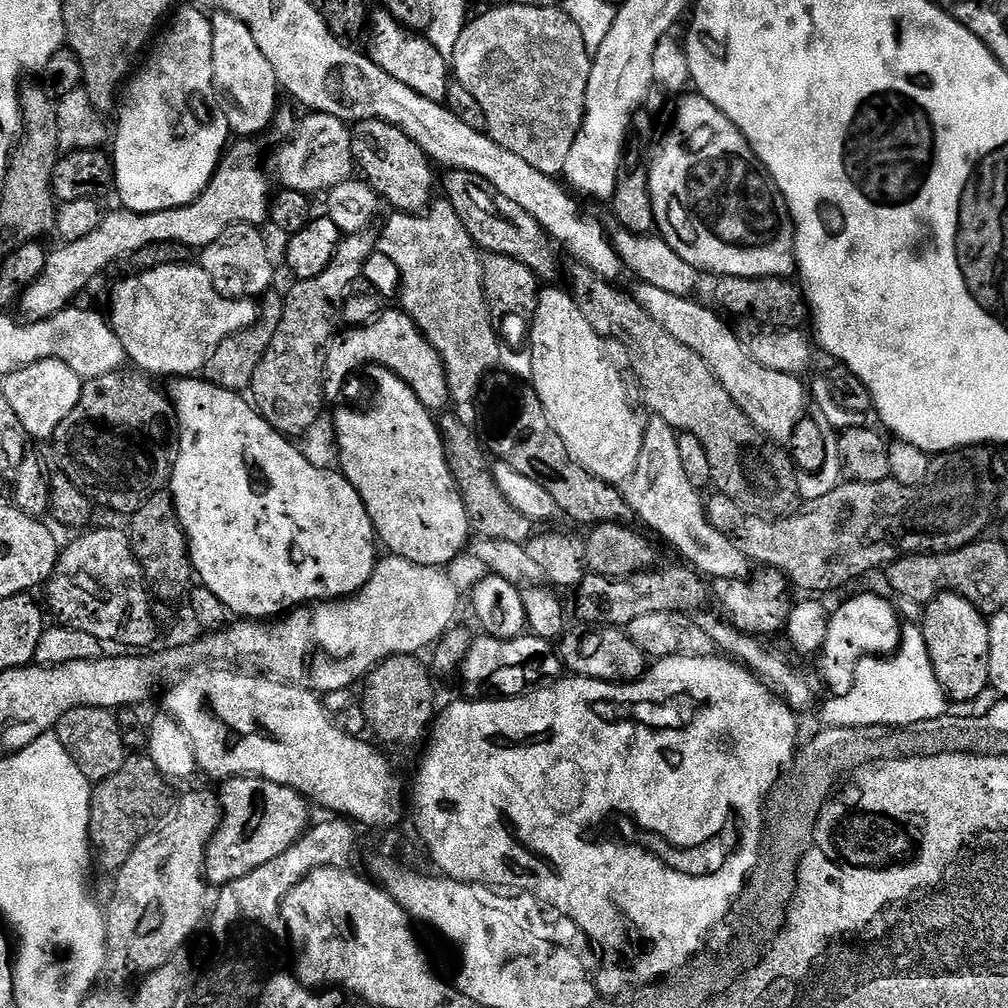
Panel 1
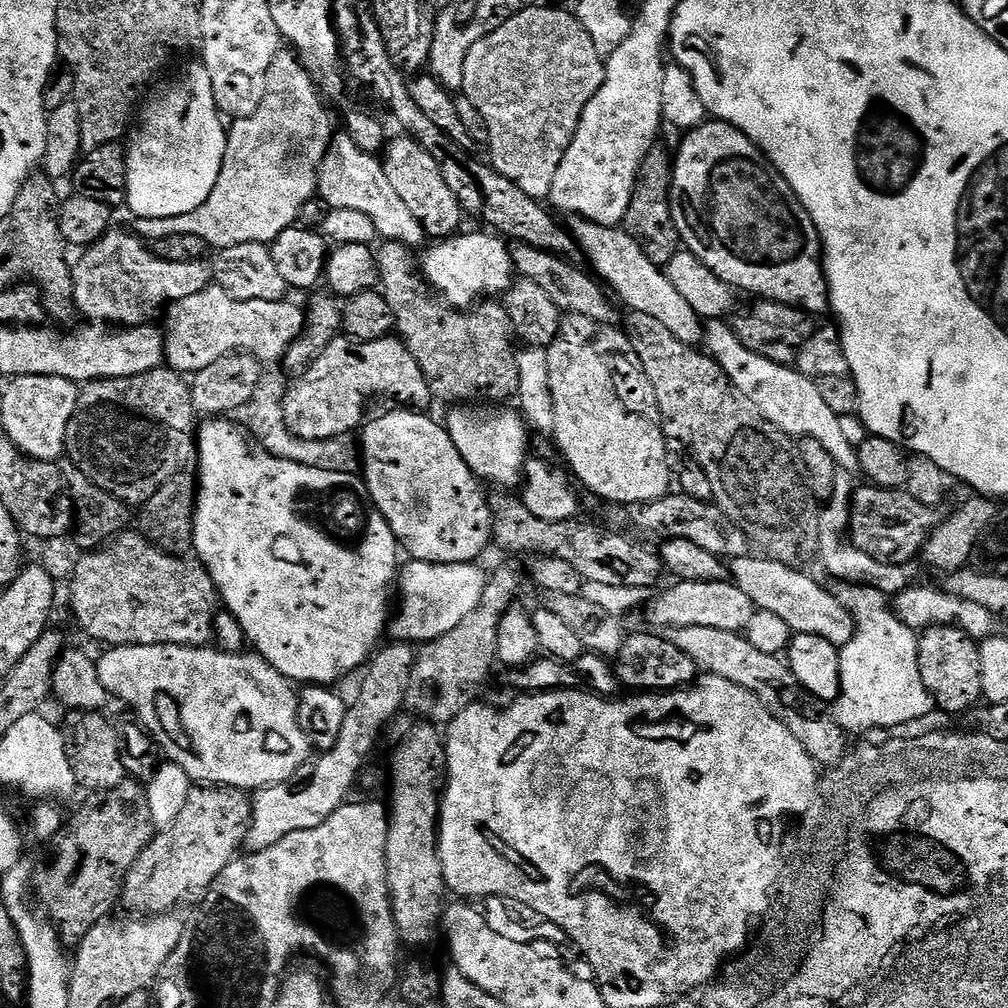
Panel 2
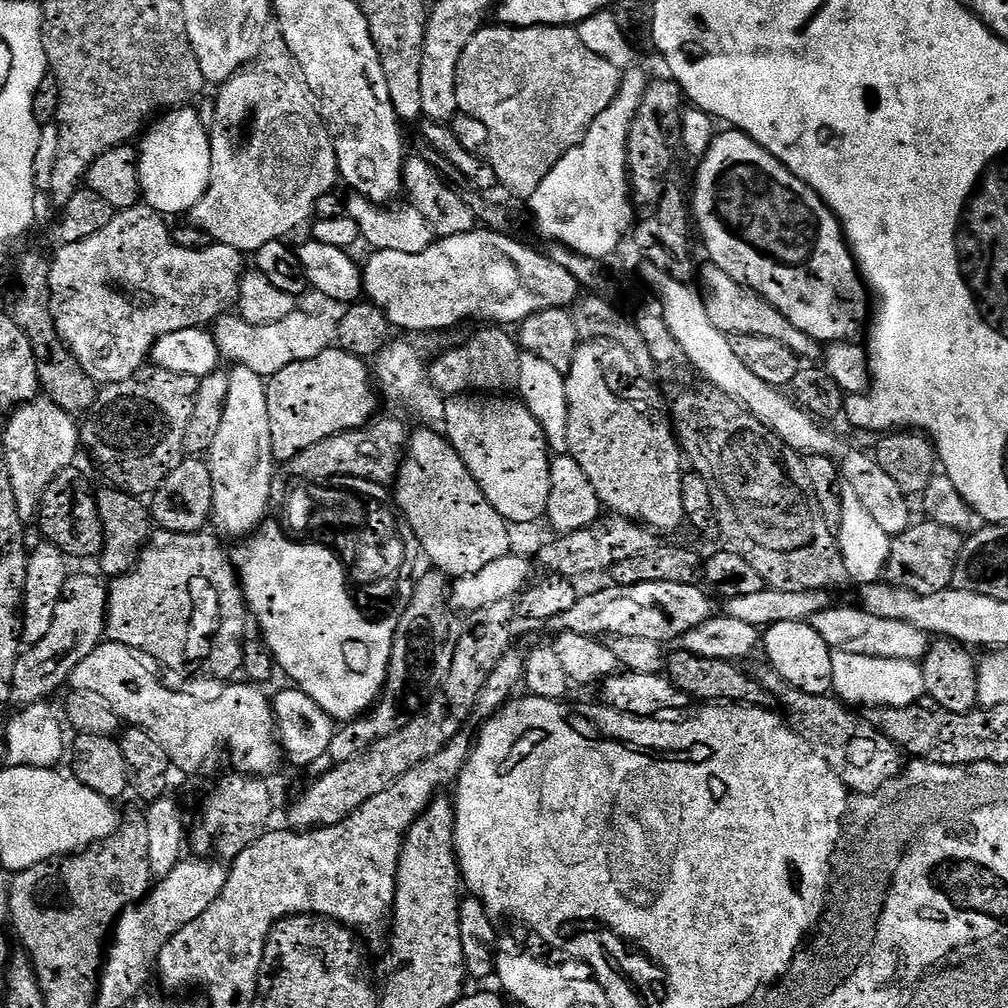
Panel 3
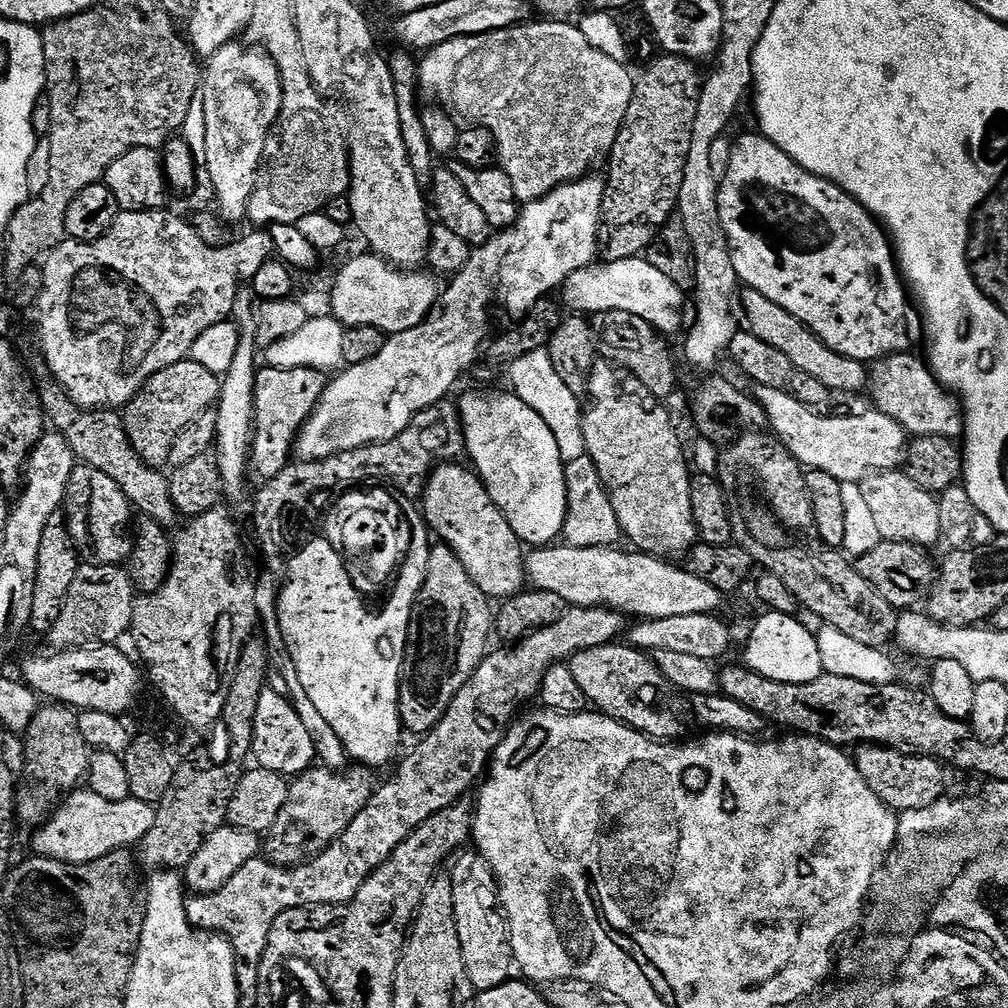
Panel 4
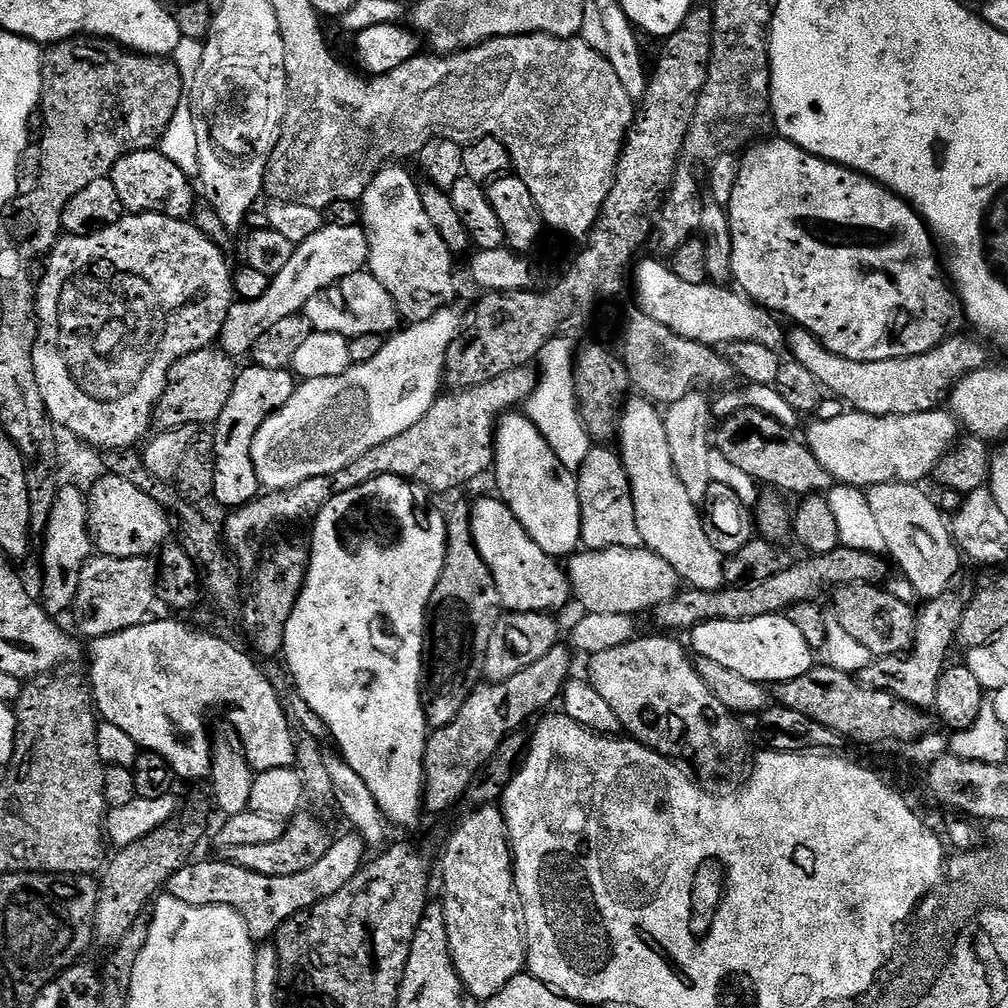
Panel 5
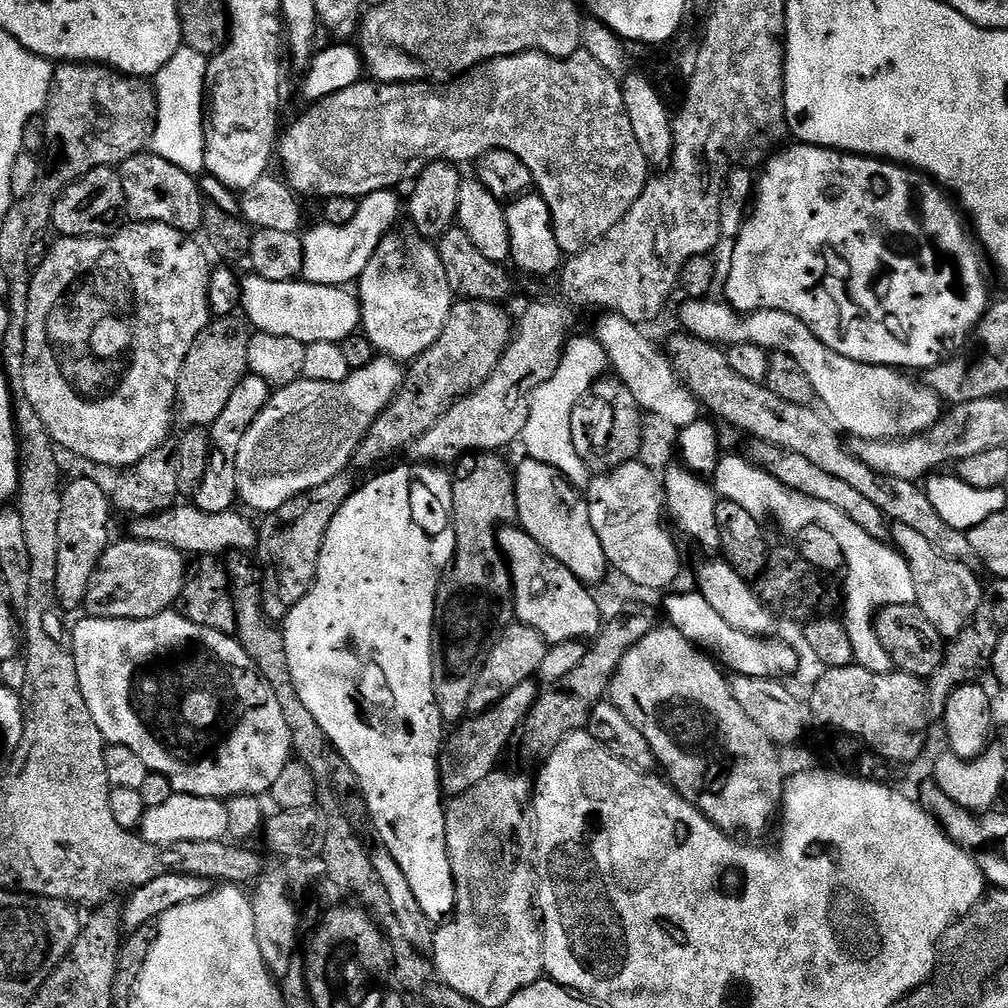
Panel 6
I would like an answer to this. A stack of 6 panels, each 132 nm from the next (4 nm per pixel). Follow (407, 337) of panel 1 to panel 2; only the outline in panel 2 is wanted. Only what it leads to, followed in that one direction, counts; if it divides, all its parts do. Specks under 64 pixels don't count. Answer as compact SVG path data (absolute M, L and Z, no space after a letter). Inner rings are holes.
M340 334L312 359L312 363L299 373L296 381L294 379L287 385L287 392L283 397L284 424L298 438L308 440L339 440L347 437L351 428L359 429L362 424L360 415L364 412L364 403L376 396L389 396L397 400L397 405L407 406L412 410L427 409L428 403L433 403L434 397L426 374L422 374L422 366L414 359L414 354L405 346L403 340L395 335L383 336L374 342L362 342L361 340L350 340L347 336Z

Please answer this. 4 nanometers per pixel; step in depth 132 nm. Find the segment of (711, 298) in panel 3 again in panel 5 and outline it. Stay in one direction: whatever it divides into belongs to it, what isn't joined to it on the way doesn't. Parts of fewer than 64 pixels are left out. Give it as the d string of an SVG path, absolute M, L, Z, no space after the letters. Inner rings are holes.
M796 330L789 338L788 348L792 351L791 359L802 365L825 393L833 392L838 399L845 400L849 409L871 416L909 416L939 409L951 393L952 385L989 363L989 349L968 336L949 335L926 354L865 364L834 354L803 330Z

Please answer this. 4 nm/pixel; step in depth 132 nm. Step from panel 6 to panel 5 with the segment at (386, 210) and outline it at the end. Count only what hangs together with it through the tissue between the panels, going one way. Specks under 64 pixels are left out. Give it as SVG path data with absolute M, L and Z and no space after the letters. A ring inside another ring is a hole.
M360 224L354 226L325 226L322 230L318 230L318 234L306 238L306 242L296 245L294 254L290 254L290 262L286 262L286 267L278 270L278 274L271 277L266 294L262 294L262 298L240 300L229 307L226 322L220 331L219 347L233 358L247 357L252 351L254 342L258 342L258 338L262 338L262 334L266 334L266 330L270 330L270 326L282 322L282 318L300 316L310 302L310 298L327 293L333 284L337 284L342 278L346 278L350 274L361 271L367 263L368 235L364 233L364 229Z

